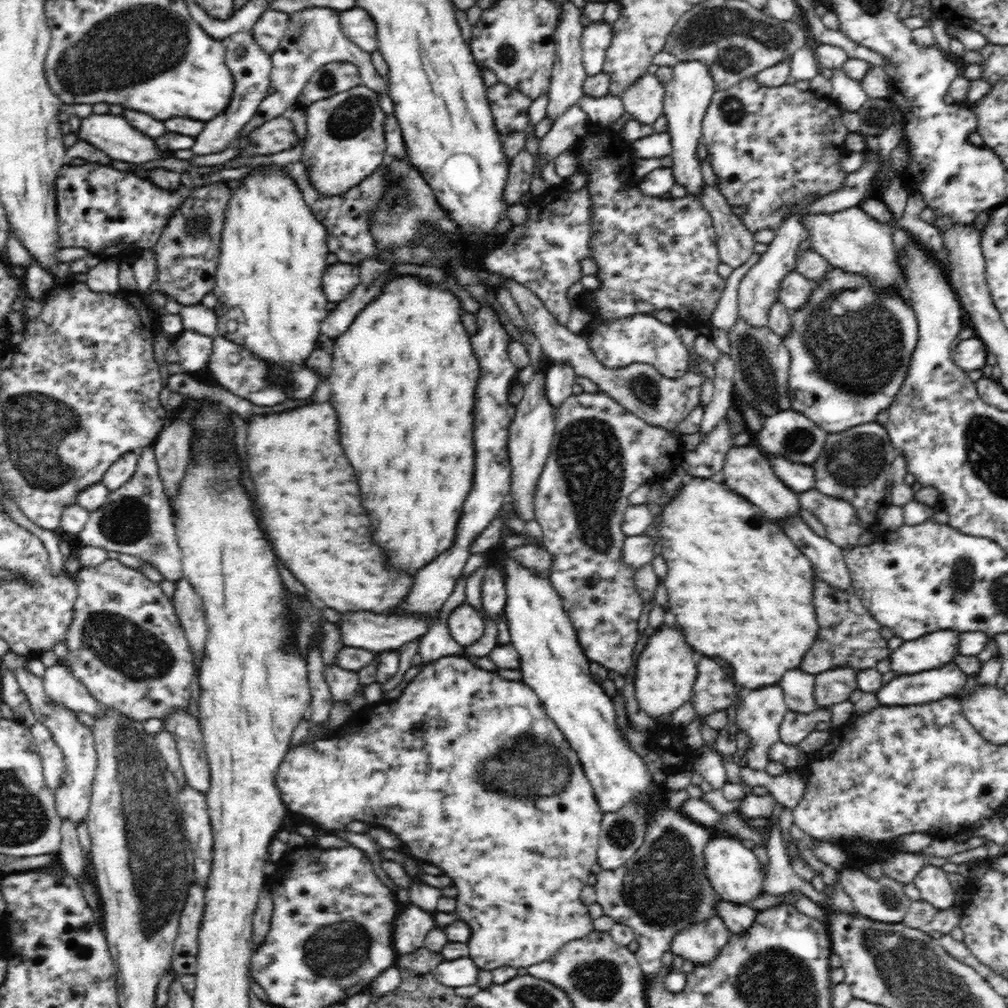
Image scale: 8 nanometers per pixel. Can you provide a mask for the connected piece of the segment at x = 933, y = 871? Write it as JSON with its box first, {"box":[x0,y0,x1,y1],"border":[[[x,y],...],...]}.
{"box":[913,864,956,911],"border":[[[933,864],[924,865],[913,878],[920,891],[921,900],[932,904],[938,911],[952,908],[956,902],[956,890],[948,881],[948,873]]]}

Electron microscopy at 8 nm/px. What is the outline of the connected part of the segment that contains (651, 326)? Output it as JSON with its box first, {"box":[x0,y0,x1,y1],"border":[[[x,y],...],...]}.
{"box":[584,314,692,378],"border":[[[637,314],[626,319],[614,319],[612,322],[590,327],[589,335],[584,337],[589,349],[608,368],[626,368],[636,362],[651,364],[666,378],[680,378],[692,369],[692,358],[680,336],[676,335],[676,327],[660,322],[651,314]]]}

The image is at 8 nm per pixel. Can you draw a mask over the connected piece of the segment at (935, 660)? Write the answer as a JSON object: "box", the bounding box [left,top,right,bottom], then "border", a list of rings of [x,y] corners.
{"box":[889,630,959,676],"border":[[[938,630],[914,640],[904,641],[889,654],[890,670],[896,676],[924,672],[952,663],[959,654],[959,632]]]}

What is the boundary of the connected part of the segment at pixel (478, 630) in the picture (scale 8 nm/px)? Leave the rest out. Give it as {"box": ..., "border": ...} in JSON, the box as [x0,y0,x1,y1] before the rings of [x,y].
{"box":[448,602,484,646],"border":[[[467,602],[448,614],[448,628],[454,640],[462,646],[470,646],[484,634],[484,618]]]}

